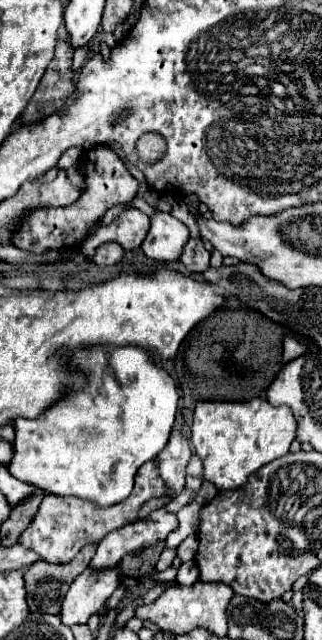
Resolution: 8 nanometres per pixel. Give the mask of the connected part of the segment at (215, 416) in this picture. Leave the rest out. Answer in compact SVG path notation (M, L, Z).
M252 399L246 403L230 401L200 401L196 403L194 423L192 423L192 445L194 453L202 459L204 479L210 481L220 491L232 491L246 483L246 479L258 471L262 465L290 451L290 443L296 439L296 419L290 407L274 407L266 399Z

